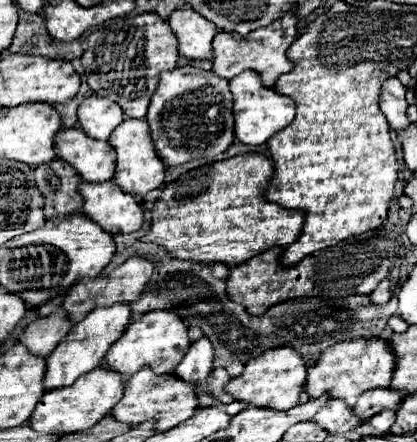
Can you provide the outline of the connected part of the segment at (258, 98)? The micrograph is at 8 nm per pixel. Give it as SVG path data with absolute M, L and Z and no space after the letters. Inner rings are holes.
M241 72L235 80L229 82L233 96L233 116L235 116L235 138L249 146L265 144L275 132L291 124L295 116L295 104L289 96L275 94L273 88L263 88L255 72Z

